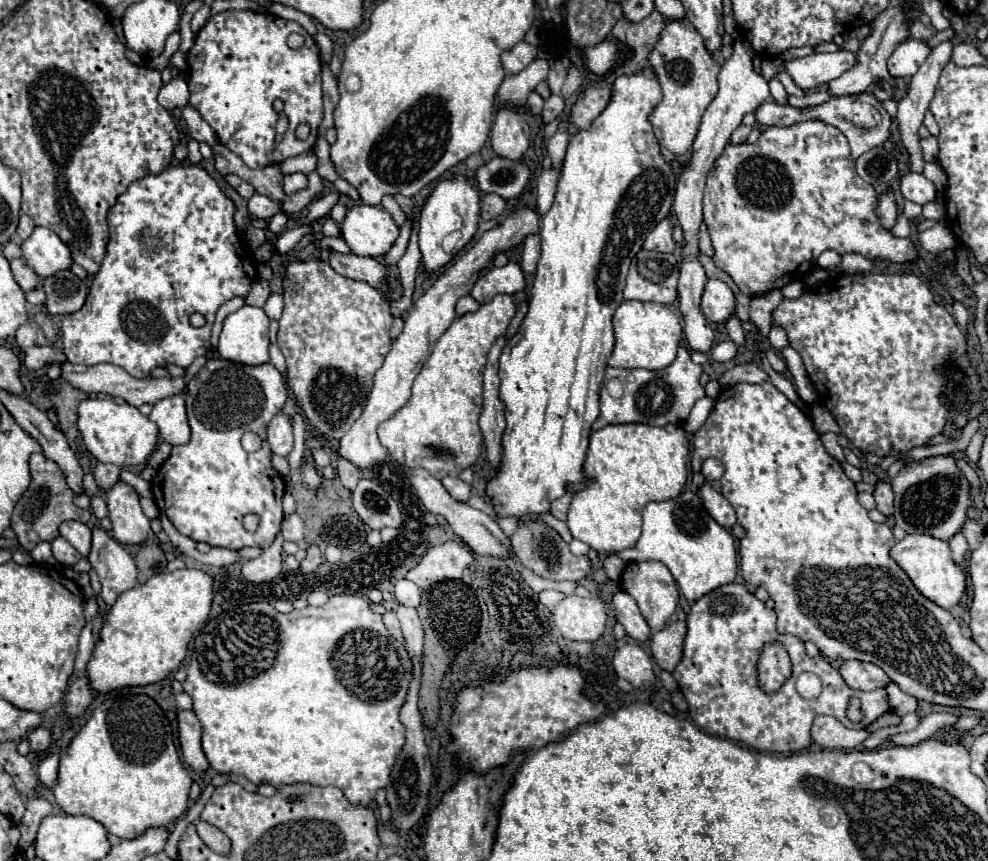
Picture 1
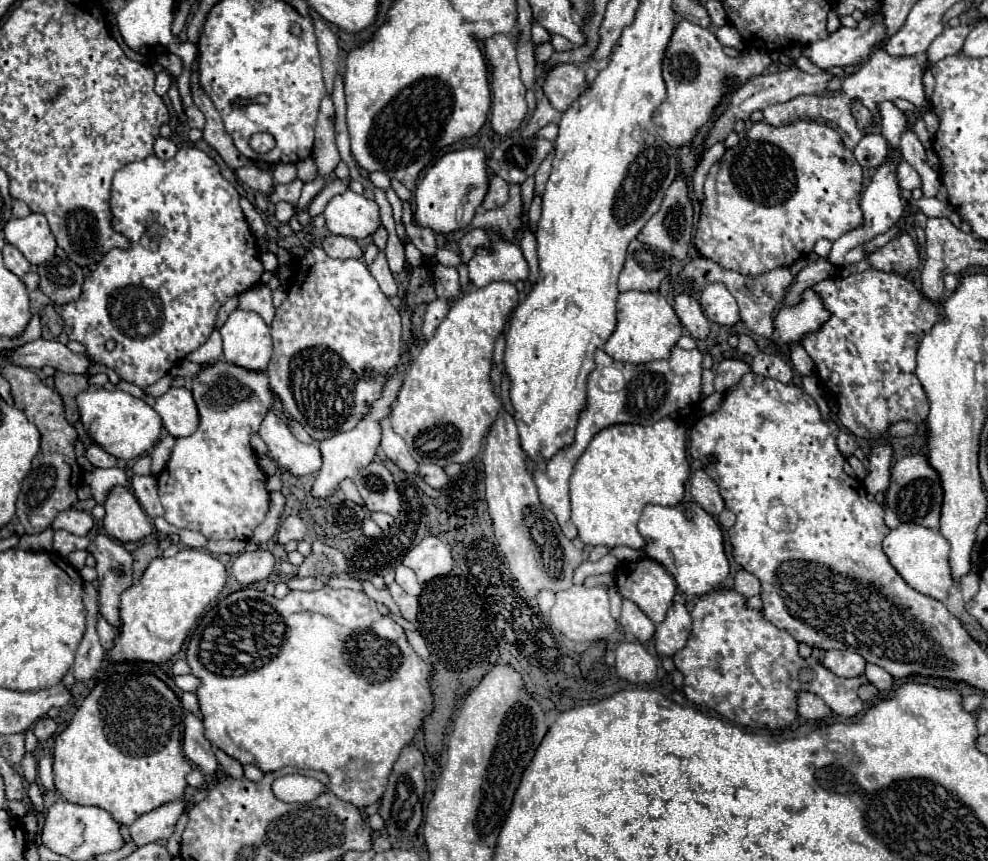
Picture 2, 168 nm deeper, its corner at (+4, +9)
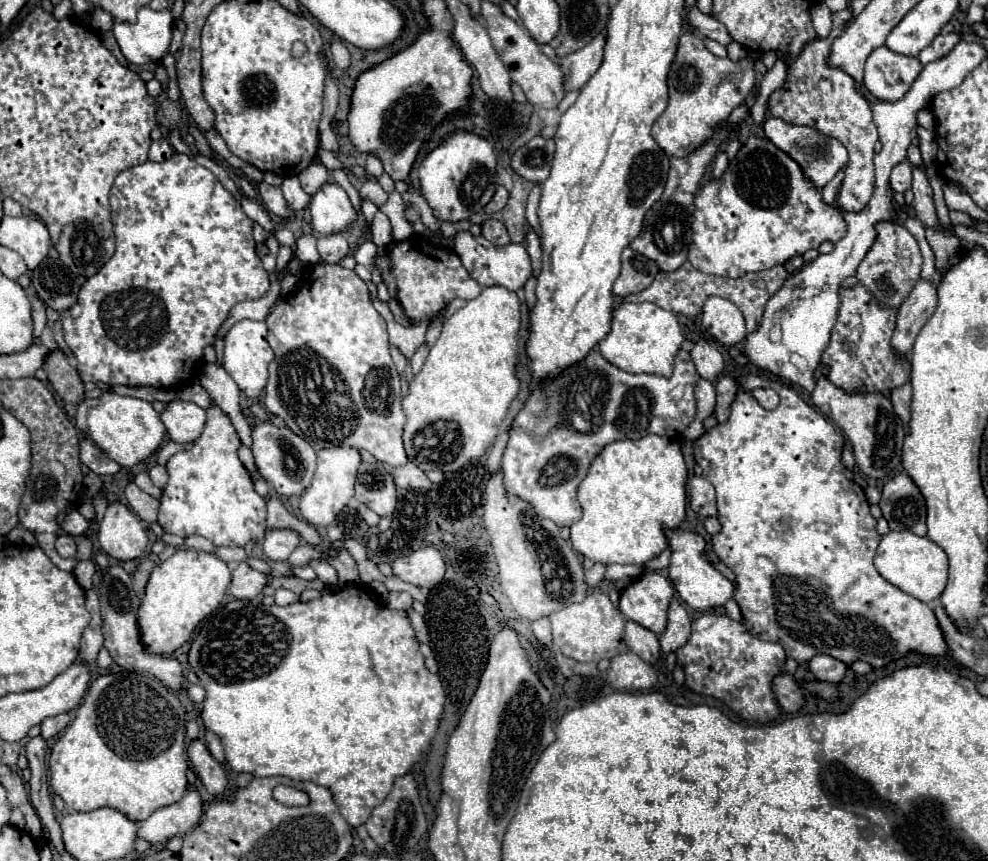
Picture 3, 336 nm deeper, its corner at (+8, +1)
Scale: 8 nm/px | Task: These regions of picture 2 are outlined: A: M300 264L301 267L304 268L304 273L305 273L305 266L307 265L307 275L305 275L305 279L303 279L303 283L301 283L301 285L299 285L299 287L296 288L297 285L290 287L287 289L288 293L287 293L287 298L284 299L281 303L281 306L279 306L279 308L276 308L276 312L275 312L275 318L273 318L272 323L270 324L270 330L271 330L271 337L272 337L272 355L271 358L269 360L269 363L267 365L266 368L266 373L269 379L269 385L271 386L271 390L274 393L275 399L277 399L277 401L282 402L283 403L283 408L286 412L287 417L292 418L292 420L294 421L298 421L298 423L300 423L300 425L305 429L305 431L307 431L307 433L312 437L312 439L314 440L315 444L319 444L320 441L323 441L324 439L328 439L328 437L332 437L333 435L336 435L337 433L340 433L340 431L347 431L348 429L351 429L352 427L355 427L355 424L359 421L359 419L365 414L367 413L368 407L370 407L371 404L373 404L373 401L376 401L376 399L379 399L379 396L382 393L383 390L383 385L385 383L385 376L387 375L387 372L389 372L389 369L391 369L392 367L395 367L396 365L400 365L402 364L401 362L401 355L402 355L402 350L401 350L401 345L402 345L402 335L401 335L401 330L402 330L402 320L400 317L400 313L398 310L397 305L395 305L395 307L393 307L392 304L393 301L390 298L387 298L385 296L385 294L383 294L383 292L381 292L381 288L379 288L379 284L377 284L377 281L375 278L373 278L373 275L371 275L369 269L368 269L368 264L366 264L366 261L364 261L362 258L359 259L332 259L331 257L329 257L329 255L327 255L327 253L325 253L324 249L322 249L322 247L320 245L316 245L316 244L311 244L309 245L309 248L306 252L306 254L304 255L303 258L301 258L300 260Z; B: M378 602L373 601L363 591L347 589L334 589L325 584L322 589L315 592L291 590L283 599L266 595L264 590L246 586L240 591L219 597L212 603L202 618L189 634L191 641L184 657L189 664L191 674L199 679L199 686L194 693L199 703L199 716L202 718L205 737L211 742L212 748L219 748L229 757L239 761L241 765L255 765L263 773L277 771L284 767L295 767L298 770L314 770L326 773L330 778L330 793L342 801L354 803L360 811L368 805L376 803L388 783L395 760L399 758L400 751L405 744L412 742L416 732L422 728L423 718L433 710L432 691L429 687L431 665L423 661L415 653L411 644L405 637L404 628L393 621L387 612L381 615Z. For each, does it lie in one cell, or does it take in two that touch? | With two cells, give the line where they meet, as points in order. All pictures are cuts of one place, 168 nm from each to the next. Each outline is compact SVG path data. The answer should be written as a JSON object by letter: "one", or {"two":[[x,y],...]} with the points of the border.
{"A":"one","B":"one"}

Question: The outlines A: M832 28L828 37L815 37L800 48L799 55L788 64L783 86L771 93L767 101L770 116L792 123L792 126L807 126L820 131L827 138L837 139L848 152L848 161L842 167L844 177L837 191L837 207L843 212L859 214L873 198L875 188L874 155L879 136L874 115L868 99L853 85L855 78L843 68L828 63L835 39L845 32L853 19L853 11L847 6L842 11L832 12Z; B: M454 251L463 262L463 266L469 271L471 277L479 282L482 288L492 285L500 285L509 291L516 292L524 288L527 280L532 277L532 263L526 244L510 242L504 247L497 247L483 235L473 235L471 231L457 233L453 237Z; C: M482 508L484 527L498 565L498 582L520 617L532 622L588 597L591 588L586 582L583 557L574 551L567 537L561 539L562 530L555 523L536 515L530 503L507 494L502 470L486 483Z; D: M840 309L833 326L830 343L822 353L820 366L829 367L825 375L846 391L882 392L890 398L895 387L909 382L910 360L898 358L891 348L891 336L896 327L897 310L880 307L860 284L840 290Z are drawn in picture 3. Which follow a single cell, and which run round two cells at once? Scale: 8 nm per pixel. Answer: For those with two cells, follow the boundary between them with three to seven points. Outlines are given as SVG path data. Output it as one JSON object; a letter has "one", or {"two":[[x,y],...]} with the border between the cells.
{"A":"one","B":"one","C":"one","D":"one"}

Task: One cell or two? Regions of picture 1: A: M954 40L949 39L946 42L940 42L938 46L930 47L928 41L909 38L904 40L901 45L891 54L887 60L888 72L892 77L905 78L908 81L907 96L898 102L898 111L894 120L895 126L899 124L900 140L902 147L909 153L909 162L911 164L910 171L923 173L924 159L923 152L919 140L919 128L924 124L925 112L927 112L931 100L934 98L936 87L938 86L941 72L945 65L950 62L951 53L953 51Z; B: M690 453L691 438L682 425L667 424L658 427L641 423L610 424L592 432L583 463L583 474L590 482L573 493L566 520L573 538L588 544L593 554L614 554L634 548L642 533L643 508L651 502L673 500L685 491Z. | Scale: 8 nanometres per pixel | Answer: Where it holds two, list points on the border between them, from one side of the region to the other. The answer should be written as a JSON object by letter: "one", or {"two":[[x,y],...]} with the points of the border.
{"A":{"two":[[933,48],[924,62],[907,80]]},"B":"one"}

